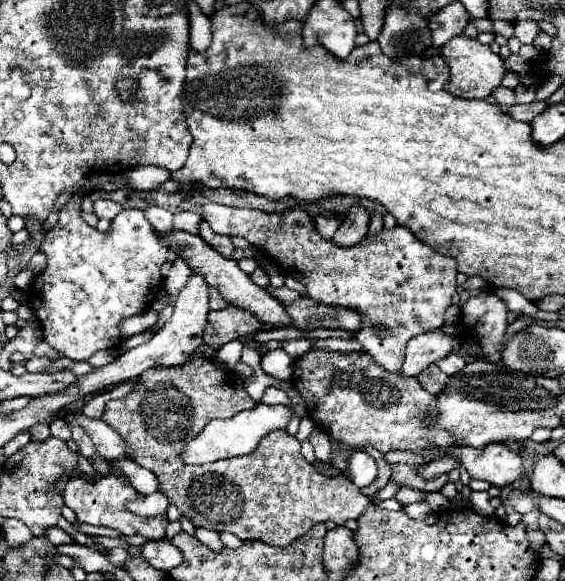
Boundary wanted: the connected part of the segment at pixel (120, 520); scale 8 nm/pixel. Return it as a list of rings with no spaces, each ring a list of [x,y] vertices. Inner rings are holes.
[[[110,472],[104,474],[100,478],[82,478],[78,476],[70,476],[66,490],[64,490],[64,504],[76,514],[78,522],[86,522],[86,524],[96,524],[96,526],[106,526],[106,528],[114,528],[122,534],[138,534],[144,536],[148,540],[162,540],[166,536],[166,526],[168,526],[168,518],[150,518],[150,522],[146,522],[146,518],[138,518],[138,514],[130,514],[126,510],[126,502],[140,498],[142,494],[136,492],[136,488],[126,482],[124,476],[120,476],[118,472]]]

